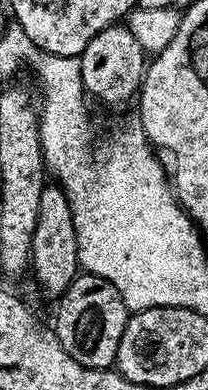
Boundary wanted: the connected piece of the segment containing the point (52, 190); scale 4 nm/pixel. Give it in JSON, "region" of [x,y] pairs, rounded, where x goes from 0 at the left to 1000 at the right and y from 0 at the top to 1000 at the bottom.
{"region":[[[240,469],[216,477],[192,500],[192,541],[173,551],[173,592],[154,603],[144,636],[144,674],[154,703],[183,718],[183,731],[255,767],[293,764],[380,708],[375,626],[356,590],[356,559],[341,551],[337,523],[293,474]]]}

